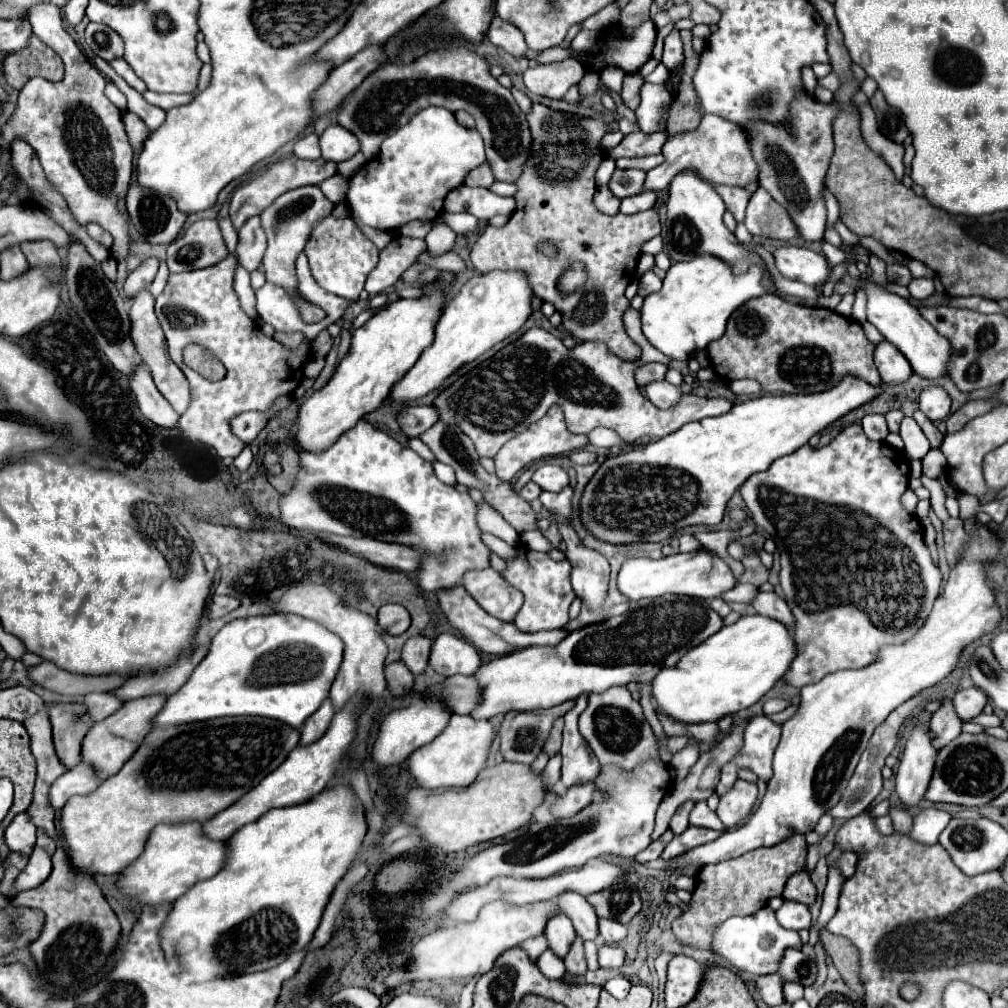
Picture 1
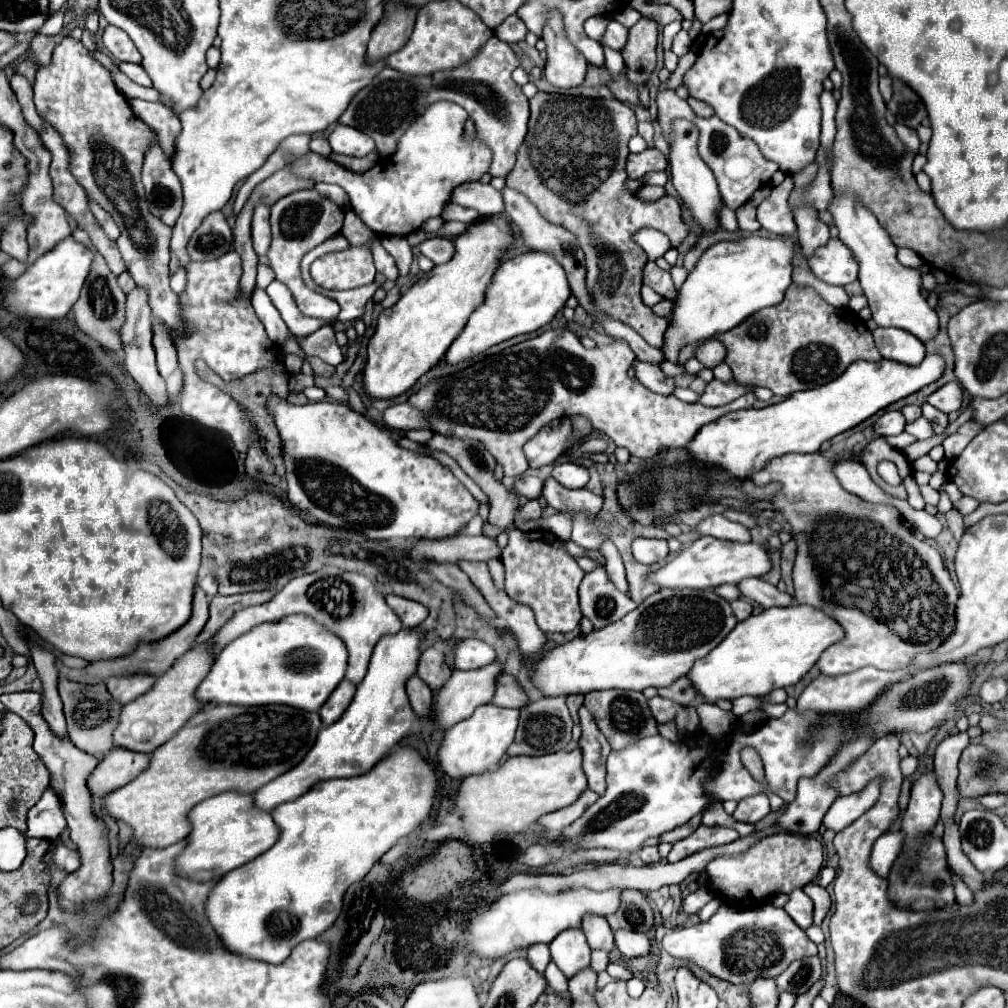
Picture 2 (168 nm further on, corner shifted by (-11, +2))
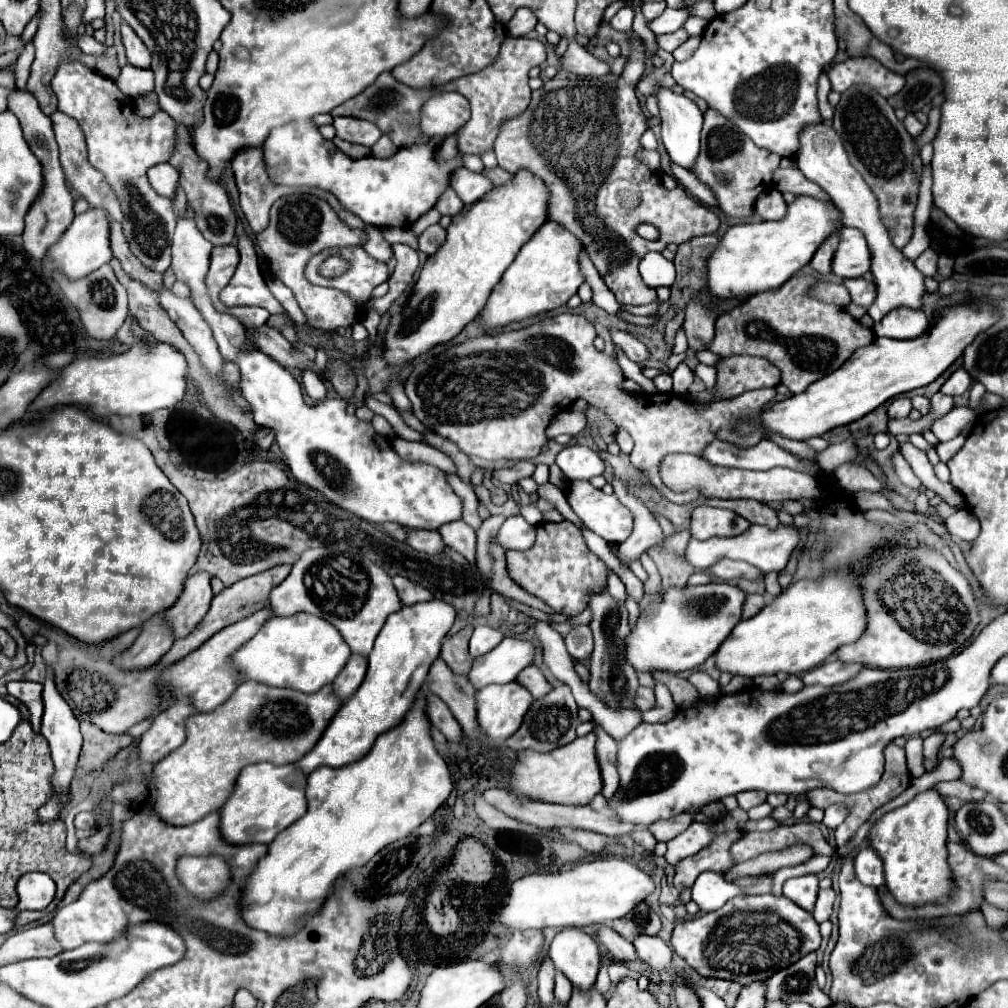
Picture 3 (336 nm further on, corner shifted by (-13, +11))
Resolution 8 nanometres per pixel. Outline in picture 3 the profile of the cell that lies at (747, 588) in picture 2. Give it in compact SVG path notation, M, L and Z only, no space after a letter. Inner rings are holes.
M722 559L716 565L710 567L712 575L718 577L720 581L730 581L730 579L748 579L748 581L762 581L764 573L758 571L754 565L744 563L744 561L730 561Z

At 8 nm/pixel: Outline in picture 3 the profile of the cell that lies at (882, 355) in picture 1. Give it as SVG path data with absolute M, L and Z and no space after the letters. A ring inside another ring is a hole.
M900 307L890 311L882 321L874 323L876 337L890 337L890 339L916 339L926 333L928 319L924 311L914 311L908 307Z

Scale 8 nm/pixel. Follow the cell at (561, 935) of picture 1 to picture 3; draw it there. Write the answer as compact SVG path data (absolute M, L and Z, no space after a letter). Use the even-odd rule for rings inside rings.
M562 929L550 943L548 955L574 987L588 989L594 985L600 969L600 953L596 941L582 929Z

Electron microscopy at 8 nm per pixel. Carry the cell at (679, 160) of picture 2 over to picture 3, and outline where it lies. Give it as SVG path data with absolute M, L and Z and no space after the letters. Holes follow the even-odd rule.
M660 89L656 93L660 117L662 117L662 143L670 155L670 159L692 171L700 153L700 131L702 131L702 111L684 95L676 95L670 89Z

